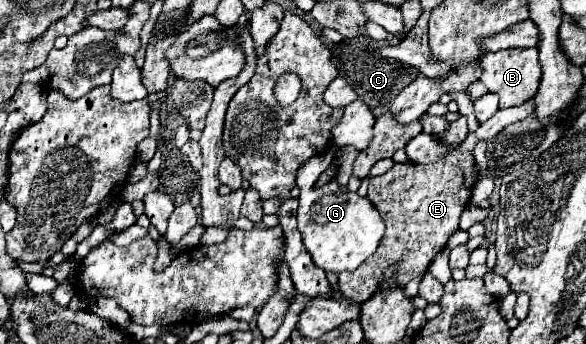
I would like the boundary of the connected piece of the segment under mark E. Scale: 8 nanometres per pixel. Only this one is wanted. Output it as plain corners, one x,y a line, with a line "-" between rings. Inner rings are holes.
452,149
442,161
438,163
430,163
430,165
412,165
412,163
396,163
390,171
386,171
380,177
372,177
370,179
370,187
368,187
368,199
378,207
384,223
386,223
386,233
380,241
380,247
376,249
374,255
370,255
366,259
366,263
362,263
358,269
354,271
342,271
338,275
338,287
342,291
344,297
356,301
356,303
364,303
372,293
376,293
382,287
384,281
384,271
386,267
398,263
398,275
396,281
400,285
410,283
416,275
420,275
422,271
428,269
428,265
432,263
432,259
446,247
448,237
458,229
458,219
460,213
466,209
472,187
478,179
478,171
476,171
476,163
474,157
470,153
462,153
458,149

